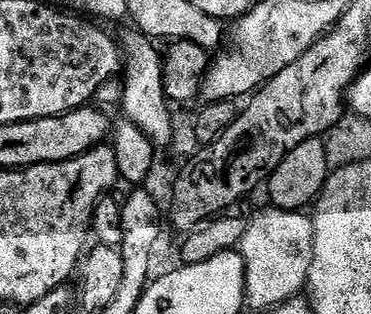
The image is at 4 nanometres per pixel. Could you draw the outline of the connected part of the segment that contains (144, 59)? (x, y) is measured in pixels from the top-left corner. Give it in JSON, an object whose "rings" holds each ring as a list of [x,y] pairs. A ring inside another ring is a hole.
{"rings":[[[130,29],[121,39],[121,53],[123,56],[123,74],[125,81],[121,83],[124,118],[136,125],[158,148],[168,148],[173,141],[175,121],[171,115],[170,102],[163,85],[163,55],[157,51],[158,47],[150,36],[144,35],[137,29]]]}

